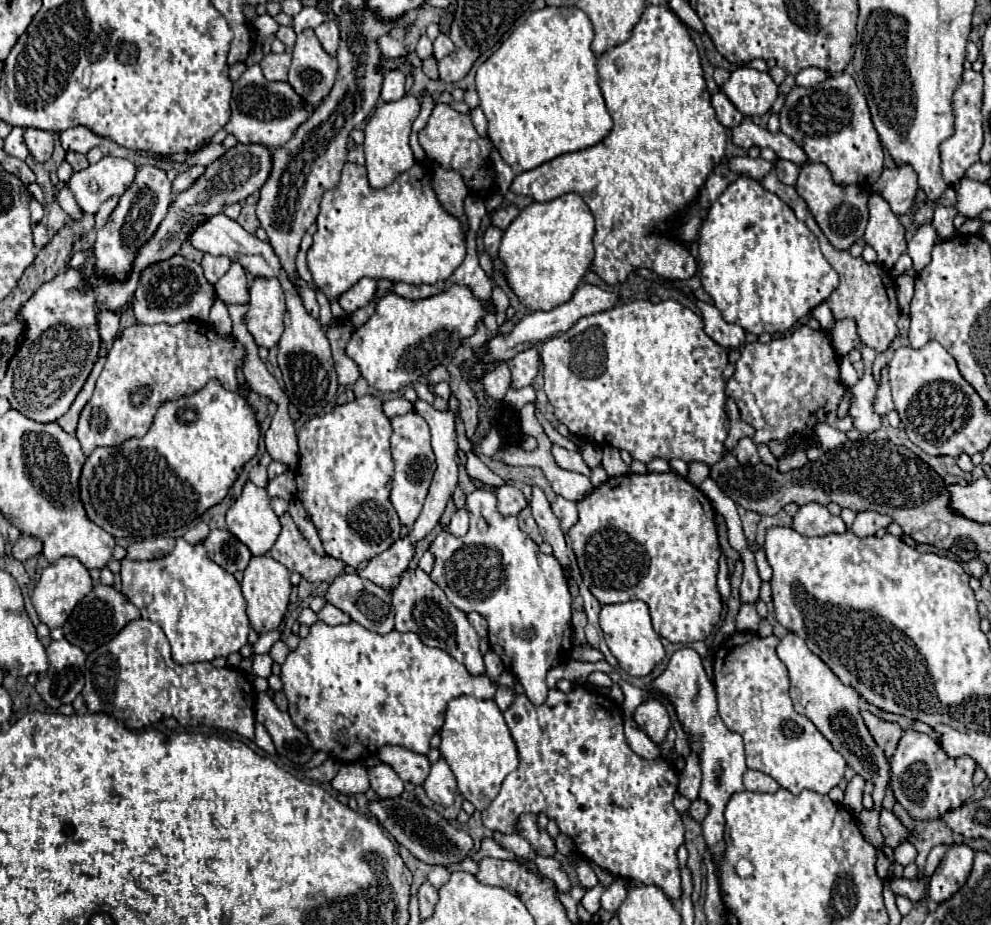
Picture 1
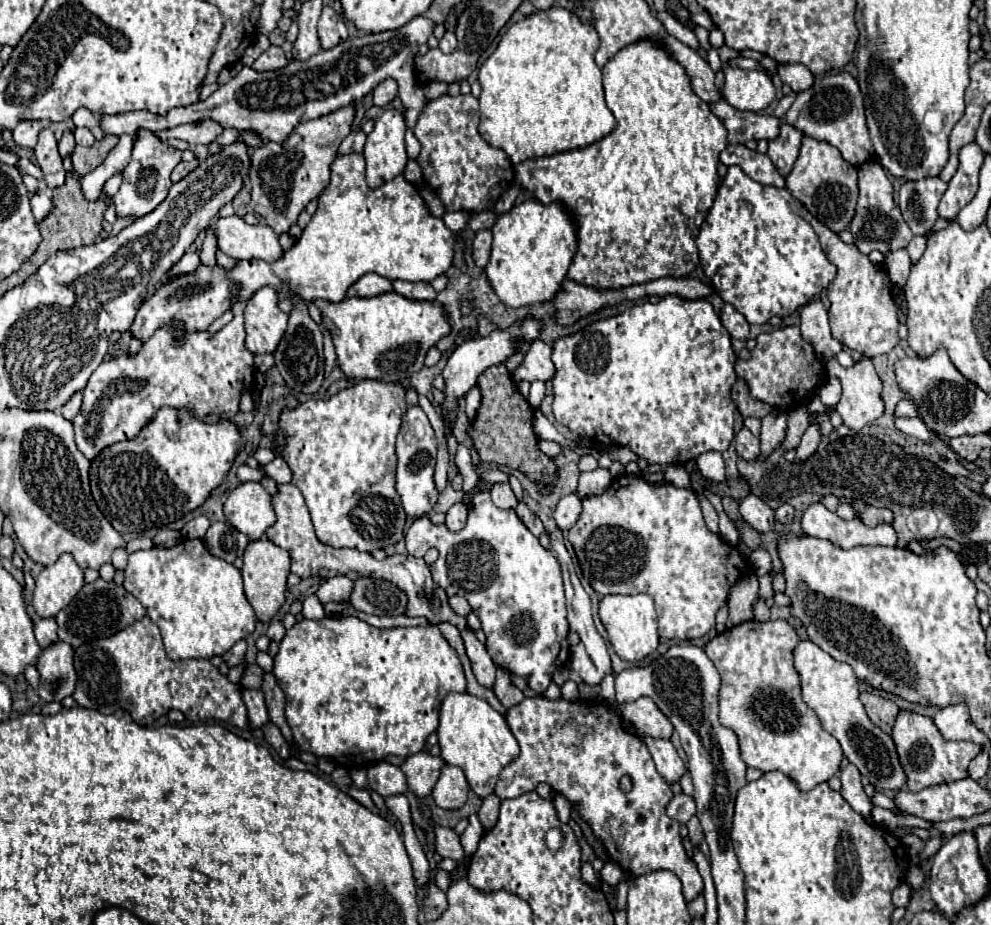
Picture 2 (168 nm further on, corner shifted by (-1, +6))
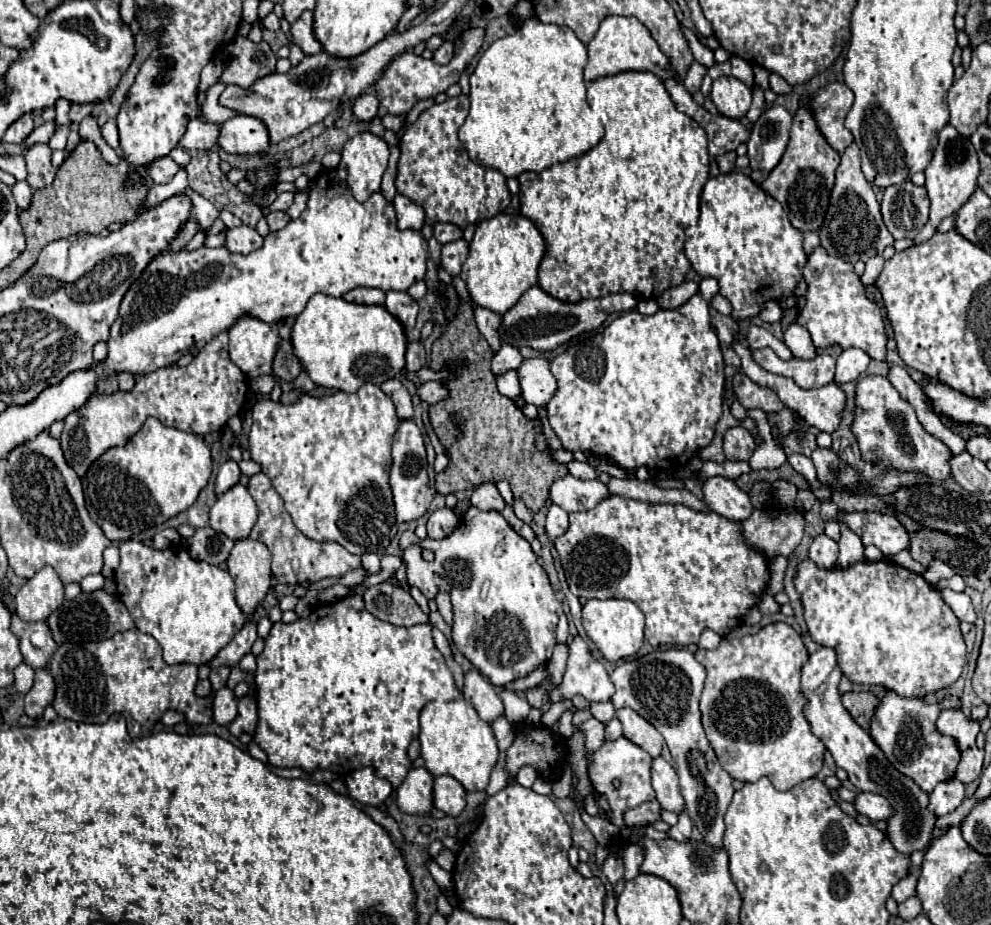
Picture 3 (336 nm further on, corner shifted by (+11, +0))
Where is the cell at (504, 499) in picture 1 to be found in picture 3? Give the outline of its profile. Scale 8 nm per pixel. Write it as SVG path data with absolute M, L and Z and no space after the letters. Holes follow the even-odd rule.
M483 483L479 485L471 495L471 505L481 511L503 511L505 501L499 495L495 483Z

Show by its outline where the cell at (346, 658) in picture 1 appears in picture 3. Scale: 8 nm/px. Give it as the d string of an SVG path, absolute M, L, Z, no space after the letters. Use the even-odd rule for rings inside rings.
M363 595L343 597L343 599L337 599L335 603L321 603L321 605L317 603L311 607L311 613L307 619L297 619L295 623L289 623L289 625L283 621L275 623L271 633L265 639L263 653L256 657L256 663L257 669L254 676L259 723L253 733L253 741L267 753L271 765L299 767L305 773L313 773L317 769L327 769L327 771L333 771L339 775L349 775L351 771L361 769L361 767L373 767L377 771L377 775L381 775L383 779L389 779L389 783L395 789L401 785L401 779L405 779L407 771L411 769L411 759L407 757L407 747L419 735L419 711L423 709L423 705L429 701L451 701L451 699L461 697L461 691L455 687L453 675L451 675L449 667L445 665L443 655L439 653L439 649L433 643L431 623L421 623L421 625L413 625L413 627L397 627L387 621L379 621L369 611L365 611Z

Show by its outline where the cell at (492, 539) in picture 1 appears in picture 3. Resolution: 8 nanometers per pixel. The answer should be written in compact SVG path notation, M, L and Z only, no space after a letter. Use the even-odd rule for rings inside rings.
M469 507L453 535L441 541L419 541L417 537L411 541L435 553L427 583L411 579L413 585L427 597L433 597L429 593L437 593L439 589L451 595L453 643L481 675L493 685L503 687L527 677L535 667L551 659L557 621L563 613L561 601L555 597L547 573L531 551L529 541L521 539L521 535L505 523L501 513Z

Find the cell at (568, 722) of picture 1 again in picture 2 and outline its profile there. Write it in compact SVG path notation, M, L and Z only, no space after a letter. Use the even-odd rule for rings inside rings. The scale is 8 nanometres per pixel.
M537 695L537 697L525 697L519 705L513 705L505 717L507 717L507 725L511 733L515 735L519 743L521 755L513 763L509 763L499 775L499 781L493 793L501 801L519 797L521 793L531 793L537 789L539 783L547 783L551 785L553 791L561 793L567 801L571 801L577 807L581 819L593 829L595 837L609 851L609 857L613 859L613 863L621 865L623 871L629 871L635 877L661 871L661 869L671 871L679 877L683 885L685 901L695 899L703 891L703 879L695 863L687 859L683 849L683 841L679 835L681 823L673 821L665 813L665 805L673 799L669 783L657 773L647 747L623 727L621 717L611 705L589 703L581 699L569 701L563 697L551 701L543 695ZM623 775L631 777L631 783L633 783L631 791L623 791L619 787L619 781Z

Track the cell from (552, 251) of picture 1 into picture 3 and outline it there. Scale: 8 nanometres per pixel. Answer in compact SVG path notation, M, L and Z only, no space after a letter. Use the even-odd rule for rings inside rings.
M499 213L493 219L483 219L477 223L475 235L469 243L469 255L459 277L465 281L473 305L503 315L529 287L537 283L537 271L543 255L545 241L527 217Z

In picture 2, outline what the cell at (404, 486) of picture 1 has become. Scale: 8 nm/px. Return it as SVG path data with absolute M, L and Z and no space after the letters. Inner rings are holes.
M419 405L409 407L407 413L403 415L401 429L397 435L397 493L401 497L403 509L407 517L423 517L425 513L431 511L435 505L439 493L433 483L433 469L435 469L435 459L437 459L437 437L433 433L433 427L423 413Z

